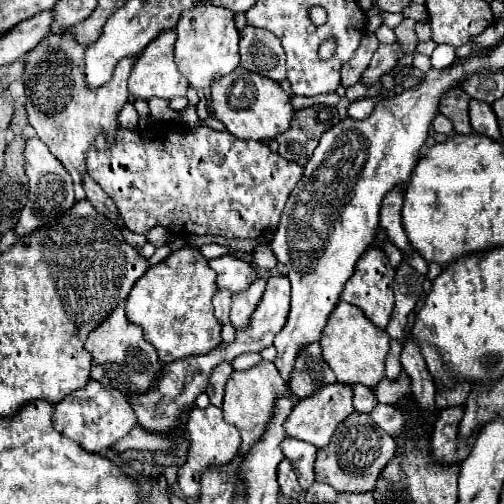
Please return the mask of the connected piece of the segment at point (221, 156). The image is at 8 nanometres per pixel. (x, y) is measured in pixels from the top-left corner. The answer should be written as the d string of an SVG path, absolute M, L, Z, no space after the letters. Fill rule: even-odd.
M153 124L151 128L145 128L145 130L127 130L127 128L117 128L117 134L115 134L115 140L109 142L105 138L105 134L99 134L95 138L95 144L87 150L87 156L85 156L85 162L87 162L87 174L105 190L105 194L115 202L119 214L123 216L127 228L131 232L137 232L137 234L147 234L151 228L155 226L163 226L167 230L174 234L179 235L183 232L187 234L195 234L195 236L223 236L223 238L257 238L261 236L267 228L273 228L279 224L279 218L281 218L281 212L285 208L285 202L291 194L291 190L297 186L297 182L303 178L303 166L297 166L295 162L289 162L285 158L281 158L279 154L273 154L269 150L267 144L259 142L259 140L239 140L239 138L233 138L227 130L219 132L219 130L213 130L213 128L207 128L203 124L199 124L197 128L185 128L179 132L179 124Z

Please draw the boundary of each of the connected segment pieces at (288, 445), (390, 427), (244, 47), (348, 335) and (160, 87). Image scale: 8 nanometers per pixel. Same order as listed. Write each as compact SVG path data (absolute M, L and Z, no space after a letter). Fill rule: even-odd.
M287 438L285 442L281 442L281 450L283 450L285 458L293 464L301 488L307 490L315 482L313 462L315 462L317 448L315 446L309 446L307 442L295 440L295 438Z
M375 404L375 408L369 414L371 414L373 422L377 422L391 436L401 434L401 430L405 426L403 414L399 410L395 410L393 406L389 406L389 404Z
M245 26L241 30L241 66L247 70L257 70L275 82L285 80L285 52L279 38L269 30ZM263 56L277 58L275 68L259 66L257 60Z
M339 302L339 308L333 310L329 322L321 336L323 360L331 366L341 384L363 384L367 388L375 388L385 378L385 356L389 352L391 338L385 330L377 328L357 306Z
M165 30L163 34L159 34L137 58L131 76L129 76L129 92L139 98L139 100L149 100L153 96L157 98L165 98L171 100L175 96L185 96L189 82L185 76L179 74L175 62L173 62L173 48L175 48L175 32L173 30Z

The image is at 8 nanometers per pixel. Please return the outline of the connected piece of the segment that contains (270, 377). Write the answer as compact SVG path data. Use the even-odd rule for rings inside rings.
M261 360L257 366L253 366L249 370L235 370L229 376L221 410L223 410L225 422L233 424L241 432L239 456L247 454L247 450L251 450L251 446L257 440L261 440L261 434L265 432L265 426L267 426L269 418L271 418L275 398L285 394L285 392L287 392L287 386L285 386L283 378L277 374L275 364L267 362L267 360Z

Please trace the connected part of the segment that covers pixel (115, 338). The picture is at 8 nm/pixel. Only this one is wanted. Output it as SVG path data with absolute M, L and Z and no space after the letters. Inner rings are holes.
M119 304L109 314L109 318L89 334L89 338L85 342L85 350L89 350L91 358L93 358L91 378L105 386L113 386L115 390L121 390L123 394L149 390L157 382L159 372L163 368L163 364L157 358L157 352L143 338L141 326L129 324L129 320L125 316L125 304Z

